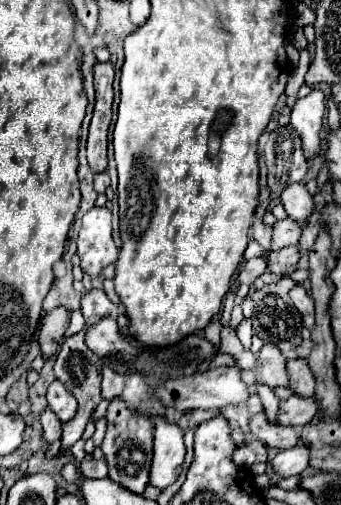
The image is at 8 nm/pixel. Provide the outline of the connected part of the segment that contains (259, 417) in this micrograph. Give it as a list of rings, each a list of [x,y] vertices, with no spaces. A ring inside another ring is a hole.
[[[256,414],[250,420],[250,428],[256,438],[260,438],[268,446],[276,448],[294,448],[300,442],[300,434],[296,426],[282,426],[280,422],[270,422],[264,414]]]

